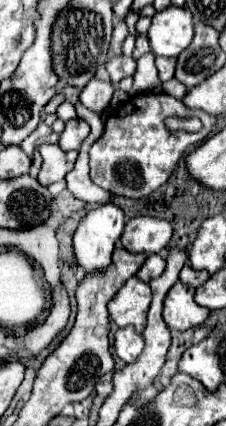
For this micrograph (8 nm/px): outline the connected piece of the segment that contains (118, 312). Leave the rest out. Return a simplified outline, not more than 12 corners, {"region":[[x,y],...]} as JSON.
{"region":[[132,276],[110,300],[120,326],[146,328],[150,286]]}

